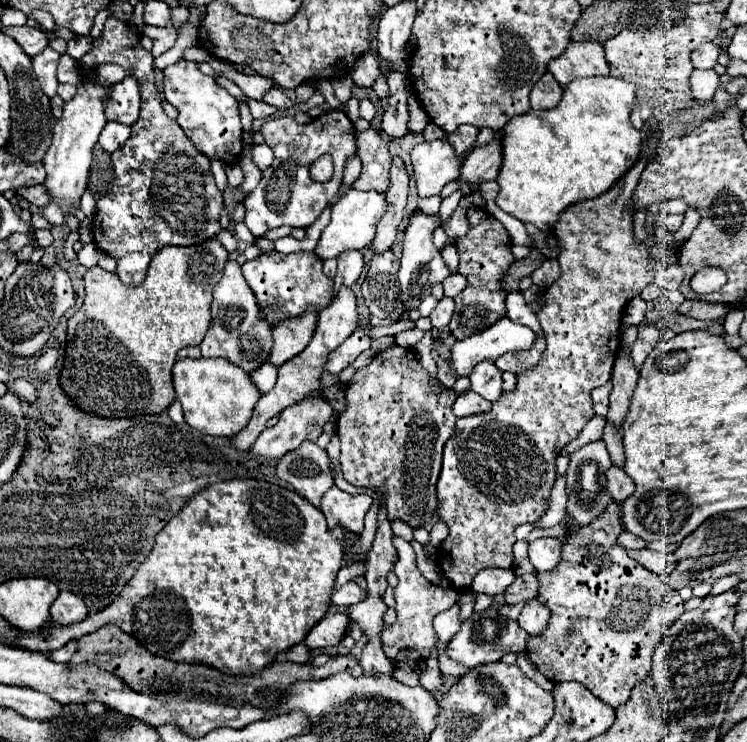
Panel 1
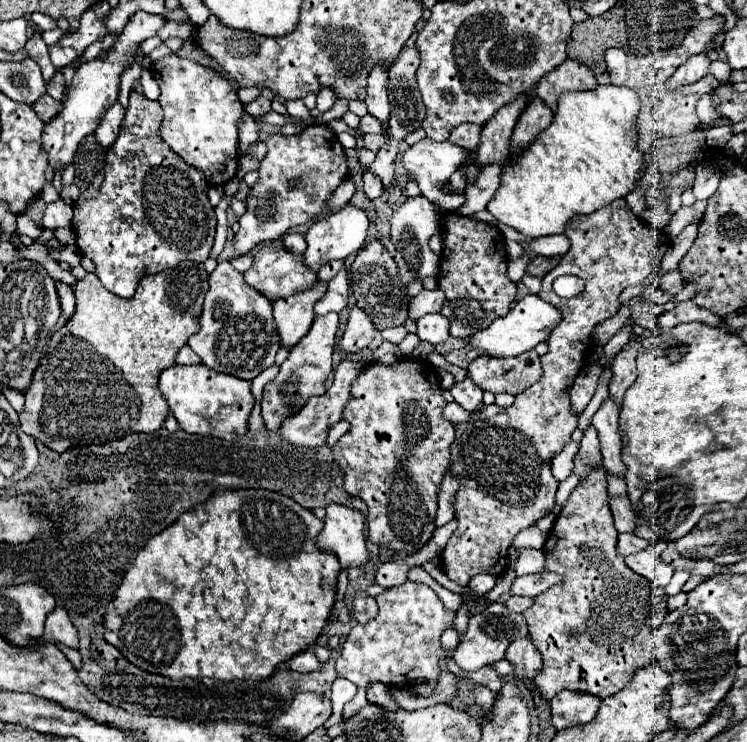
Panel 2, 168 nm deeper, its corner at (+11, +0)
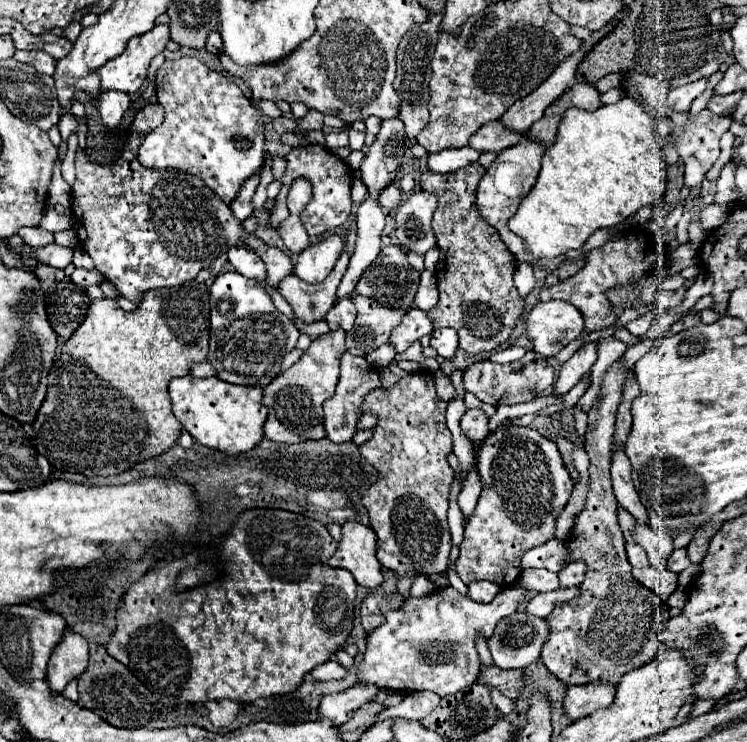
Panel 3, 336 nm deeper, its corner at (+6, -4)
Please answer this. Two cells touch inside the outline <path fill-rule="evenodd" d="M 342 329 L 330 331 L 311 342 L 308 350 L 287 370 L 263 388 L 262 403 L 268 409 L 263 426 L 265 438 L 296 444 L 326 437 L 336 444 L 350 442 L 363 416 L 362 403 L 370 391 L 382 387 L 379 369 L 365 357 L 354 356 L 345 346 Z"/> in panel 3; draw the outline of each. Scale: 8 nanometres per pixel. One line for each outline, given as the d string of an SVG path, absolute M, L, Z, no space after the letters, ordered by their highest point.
M330 331L311 342L308 350L287 370L263 388L262 403L268 409L263 426L265 438L276 443L296 444L325 437L323 405L335 393L342 356L346 353L346 333Z
M346 351L341 359L339 382L336 385L335 393L323 405L326 439L336 444L350 442L358 431L358 423L363 416L362 403L370 391L380 387L382 387L382 383L379 369L369 364L365 357L354 356Z

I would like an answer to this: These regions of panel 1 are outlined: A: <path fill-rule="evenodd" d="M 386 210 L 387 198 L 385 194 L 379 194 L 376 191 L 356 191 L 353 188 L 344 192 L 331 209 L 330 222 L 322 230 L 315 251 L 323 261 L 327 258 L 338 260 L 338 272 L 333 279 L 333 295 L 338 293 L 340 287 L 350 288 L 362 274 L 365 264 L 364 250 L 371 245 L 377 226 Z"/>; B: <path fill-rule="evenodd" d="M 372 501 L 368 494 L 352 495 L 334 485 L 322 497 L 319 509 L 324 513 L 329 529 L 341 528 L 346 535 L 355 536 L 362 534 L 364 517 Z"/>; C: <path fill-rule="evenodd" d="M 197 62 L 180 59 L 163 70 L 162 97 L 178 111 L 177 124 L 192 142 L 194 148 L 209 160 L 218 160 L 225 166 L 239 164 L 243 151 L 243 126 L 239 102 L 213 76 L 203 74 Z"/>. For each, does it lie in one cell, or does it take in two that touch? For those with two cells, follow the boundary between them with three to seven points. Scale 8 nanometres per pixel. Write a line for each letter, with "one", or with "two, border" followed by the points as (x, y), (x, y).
A: two, border (363, 251), (347, 250), (341, 253), (338, 258)
B: one
C: one

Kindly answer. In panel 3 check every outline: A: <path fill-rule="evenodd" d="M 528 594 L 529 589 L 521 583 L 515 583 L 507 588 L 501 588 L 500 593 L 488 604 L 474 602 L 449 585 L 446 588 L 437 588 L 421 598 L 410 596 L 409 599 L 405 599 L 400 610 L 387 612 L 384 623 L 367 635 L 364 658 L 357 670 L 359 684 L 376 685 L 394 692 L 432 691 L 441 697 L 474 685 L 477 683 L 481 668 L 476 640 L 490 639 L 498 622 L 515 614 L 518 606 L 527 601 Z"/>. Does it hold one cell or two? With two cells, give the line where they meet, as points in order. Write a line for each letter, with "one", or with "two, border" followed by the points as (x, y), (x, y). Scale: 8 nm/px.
A: one

